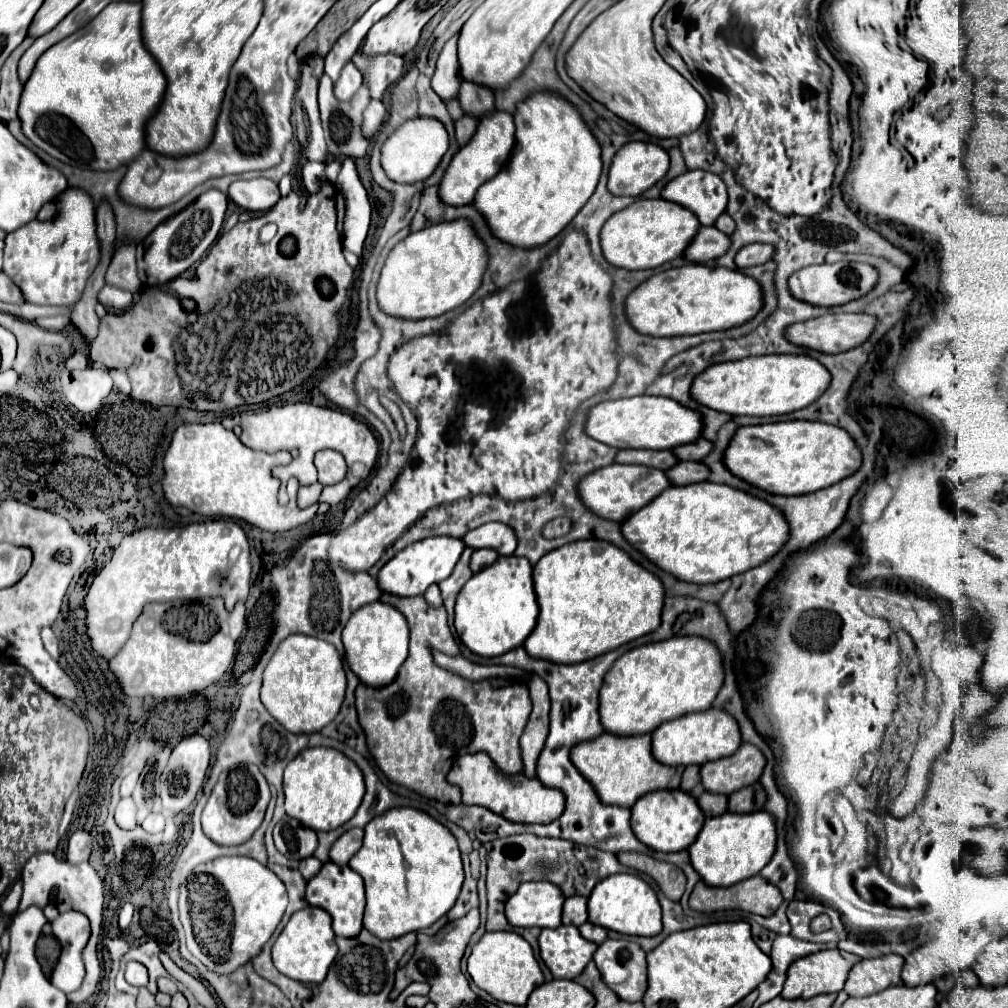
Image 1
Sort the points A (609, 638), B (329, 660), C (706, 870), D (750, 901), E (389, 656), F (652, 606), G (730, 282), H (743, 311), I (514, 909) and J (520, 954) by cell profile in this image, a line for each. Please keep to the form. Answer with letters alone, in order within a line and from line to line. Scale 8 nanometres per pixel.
A F
B
C
D
E
G H
I
J

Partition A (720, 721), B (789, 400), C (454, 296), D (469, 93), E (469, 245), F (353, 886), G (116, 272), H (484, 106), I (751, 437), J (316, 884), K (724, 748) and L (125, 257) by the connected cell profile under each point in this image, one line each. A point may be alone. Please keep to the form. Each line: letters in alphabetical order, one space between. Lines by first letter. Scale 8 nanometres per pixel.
A K
B
C E
D H
F J
G L
I

